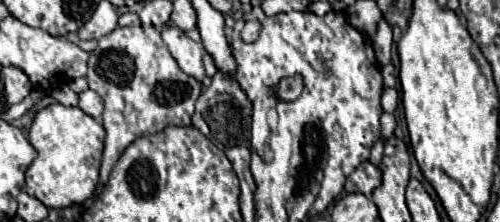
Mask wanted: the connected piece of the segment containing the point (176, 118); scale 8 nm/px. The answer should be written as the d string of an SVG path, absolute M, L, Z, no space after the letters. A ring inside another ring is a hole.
M126 26L126 28L116 28L110 34L102 36L98 40L98 48L90 54L88 60L88 84L94 92L98 92L104 100L104 130L106 130L106 140L104 140L104 158L102 158L102 168L99 170L99 182L94 194L99 195L103 190L110 170L114 168L116 160L122 156L124 148L132 144L136 138L156 134L164 130L166 126L190 126L190 118L194 112L194 104L198 96L202 94L202 82L196 80L194 76L188 76L180 70L168 48L164 46L160 32L152 26L142 28L142 26Z

